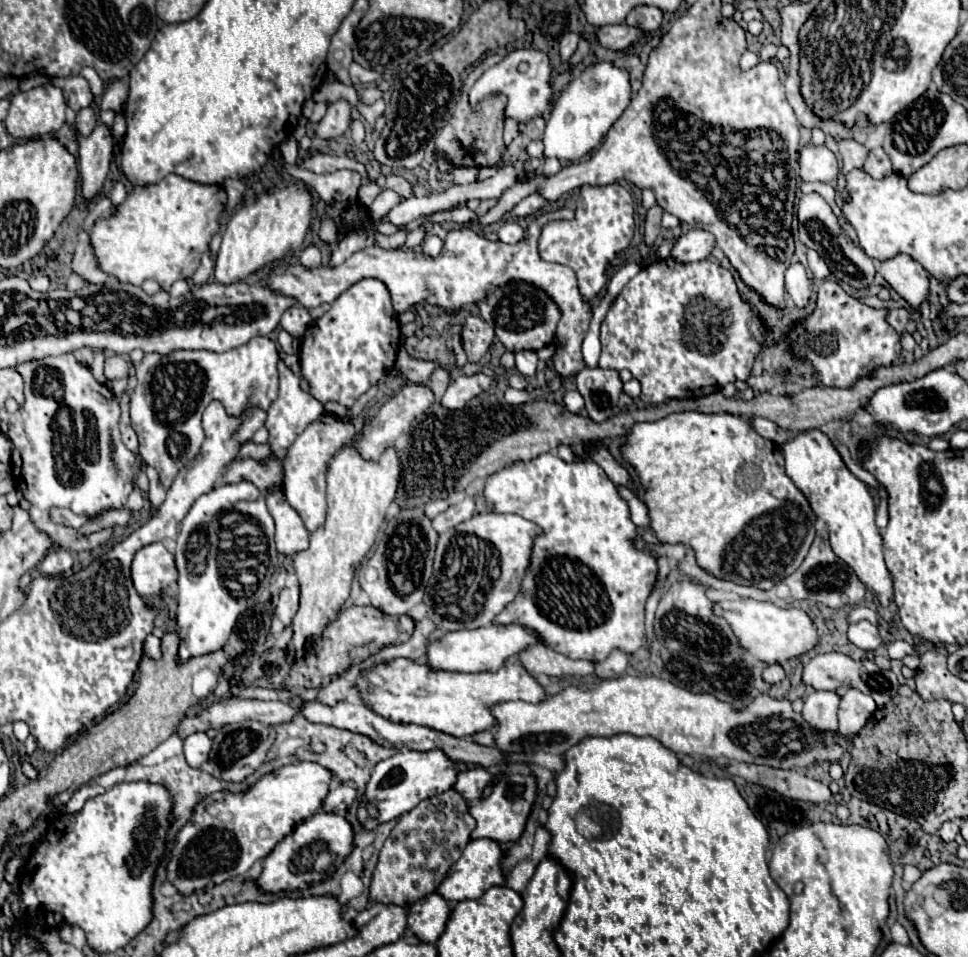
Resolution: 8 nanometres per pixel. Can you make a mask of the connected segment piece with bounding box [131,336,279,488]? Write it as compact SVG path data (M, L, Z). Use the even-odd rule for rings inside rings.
M267 336L253 338L221 354L209 350L175 350L167 356L145 356L143 366L137 366L137 374L145 374L145 382L131 396L131 424L139 436L143 462L159 472L163 488L169 488L177 472L197 456L205 438L201 416L209 402L219 400L229 416L239 416L249 404L267 410L277 396L277 364L277 348Z

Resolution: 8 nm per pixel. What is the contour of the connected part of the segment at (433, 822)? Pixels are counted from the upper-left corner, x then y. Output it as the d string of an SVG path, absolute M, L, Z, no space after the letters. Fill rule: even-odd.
M451 788L437 798L419 802L409 814L403 814L379 854L369 886L369 900L373 904L409 906L433 894L441 884L441 878L445 878L453 862L461 856L461 850L471 840L469 834L475 822L467 808L467 802Z

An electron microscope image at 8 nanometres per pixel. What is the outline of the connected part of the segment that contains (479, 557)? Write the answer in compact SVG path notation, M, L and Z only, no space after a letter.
M479 512L469 520L457 524L455 528L447 530L445 534L441 534L437 542L437 552L435 552L433 576L429 580L429 586L423 598L427 606L427 616L437 624L437 628L445 632L489 626L493 618L519 594L523 576L531 564L533 542L541 534L543 530L533 522L517 514L499 514L499 512Z

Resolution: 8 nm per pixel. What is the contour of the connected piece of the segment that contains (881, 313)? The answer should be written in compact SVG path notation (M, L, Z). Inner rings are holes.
M825 280L817 292L815 310L787 332L789 352L807 360L823 386L849 388L857 378L869 376L877 366L889 366L901 352L899 334L885 322L885 310L869 308L849 296L835 280Z

